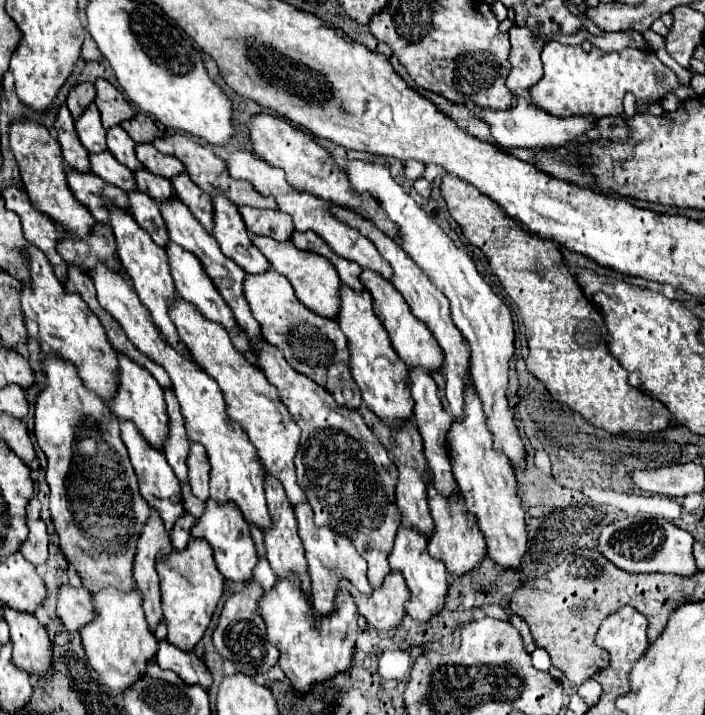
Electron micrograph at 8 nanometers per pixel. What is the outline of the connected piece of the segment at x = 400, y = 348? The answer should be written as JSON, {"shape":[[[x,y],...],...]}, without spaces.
{"shape":[[[363,271],[361,275],[361,281],[365,285],[365,289],[373,295],[373,309],[375,309],[375,315],[381,319],[381,323],[385,325],[387,333],[389,333],[389,339],[391,339],[391,347],[395,349],[395,353],[399,355],[399,359],[409,365],[409,369],[413,367],[421,367],[425,369],[427,373],[433,373],[433,371],[439,371],[443,367],[443,351],[439,347],[439,343],[433,339],[431,331],[415,319],[415,315],[411,313],[407,301],[401,297],[401,293],[385,279],[381,279],[381,275],[377,273],[371,273],[371,271]]]}

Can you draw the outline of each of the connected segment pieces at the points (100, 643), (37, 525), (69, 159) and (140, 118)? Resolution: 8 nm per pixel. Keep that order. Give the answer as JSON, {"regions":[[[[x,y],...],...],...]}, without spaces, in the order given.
{"regions":[[[[105,587],[93,595],[93,607],[97,611],[95,621],[81,629],[87,661],[113,691],[123,693],[145,675],[147,663],[153,661],[157,653],[157,639],[149,631],[141,611],[141,593],[137,589],[123,593],[115,587]]],[[[27,521],[29,523],[29,539],[23,543],[21,553],[23,557],[33,563],[33,565],[43,565],[47,561],[47,527],[45,523],[39,521]]],[[[67,107],[59,109],[57,121],[55,121],[55,131],[59,133],[57,139],[61,143],[65,163],[71,169],[79,171],[79,173],[89,173],[91,171],[91,167],[89,167],[89,151],[85,151],[85,147],[81,145],[81,141],[77,137],[77,131],[73,127],[73,117],[71,117]]],[[[135,115],[135,119],[125,121],[121,127],[129,133],[135,143],[151,143],[153,139],[163,137],[163,131],[159,131],[155,121],[147,115]]]]}

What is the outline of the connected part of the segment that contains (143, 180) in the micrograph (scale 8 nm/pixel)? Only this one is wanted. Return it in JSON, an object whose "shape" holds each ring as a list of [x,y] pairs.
{"shape":[[[145,169],[135,171],[135,179],[137,179],[139,191],[145,191],[145,195],[149,195],[151,199],[167,201],[167,199],[175,197],[175,191],[173,191],[173,185],[169,179],[161,179]]]}

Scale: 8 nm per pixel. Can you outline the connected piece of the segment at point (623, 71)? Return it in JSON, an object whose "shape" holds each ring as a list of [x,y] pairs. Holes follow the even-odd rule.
{"shape":[[[551,41],[543,47],[543,77],[539,83],[529,87],[531,103],[555,117],[573,117],[573,115],[623,115],[623,97],[625,91],[631,91],[639,101],[661,101],[671,93],[673,87],[679,85],[669,67],[665,67],[653,51],[639,49],[623,49],[615,53],[605,53],[593,47],[585,53],[579,45],[569,47],[557,41]],[[655,73],[663,73],[663,79],[657,81]]]}

